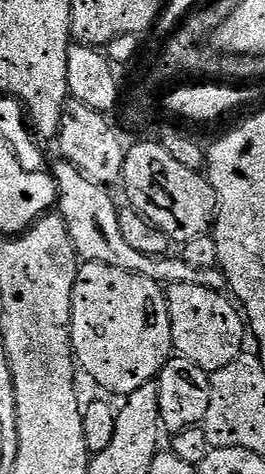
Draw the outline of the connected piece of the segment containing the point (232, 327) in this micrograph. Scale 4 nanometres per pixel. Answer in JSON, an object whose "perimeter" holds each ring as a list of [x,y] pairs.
{"perimeter":[[[170,284],[166,295],[172,347],[185,361],[188,359],[192,363],[189,365],[193,369],[201,368],[209,374],[217,372],[222,370],[222,366],[230,366],[230,362],[237,360],[245,351],[245,317],[223,291],[197,284]]]}

